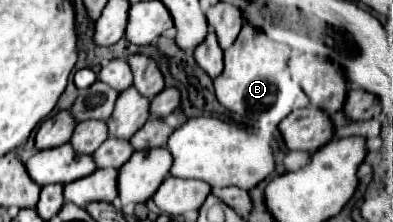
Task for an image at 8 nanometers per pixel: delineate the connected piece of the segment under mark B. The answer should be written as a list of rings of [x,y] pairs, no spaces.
[[[244,24],[238,40],[224,52],[222,76],[214,80],[218,102],[236,116],[246,118],[246,122],[264,136],[274,136],[280,120],[292,110],[308,106],[306,94],[300,92],[298,84],[286,74],[288,54],[290,48],[286,44],[278,44],[250,24]]]

